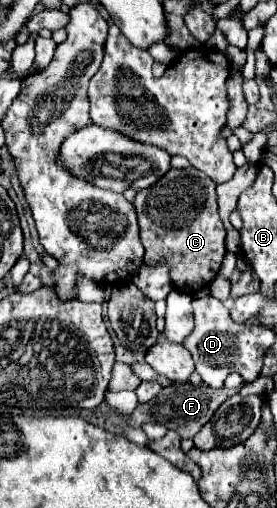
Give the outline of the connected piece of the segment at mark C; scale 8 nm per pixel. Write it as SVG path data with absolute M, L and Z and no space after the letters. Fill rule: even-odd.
M194 167L170 169L152 187L136 193L140 239L146 249L144 263L166 263L170 279L178 291L200 291L218 275L226 247L226 229L218 217L216 183Z

